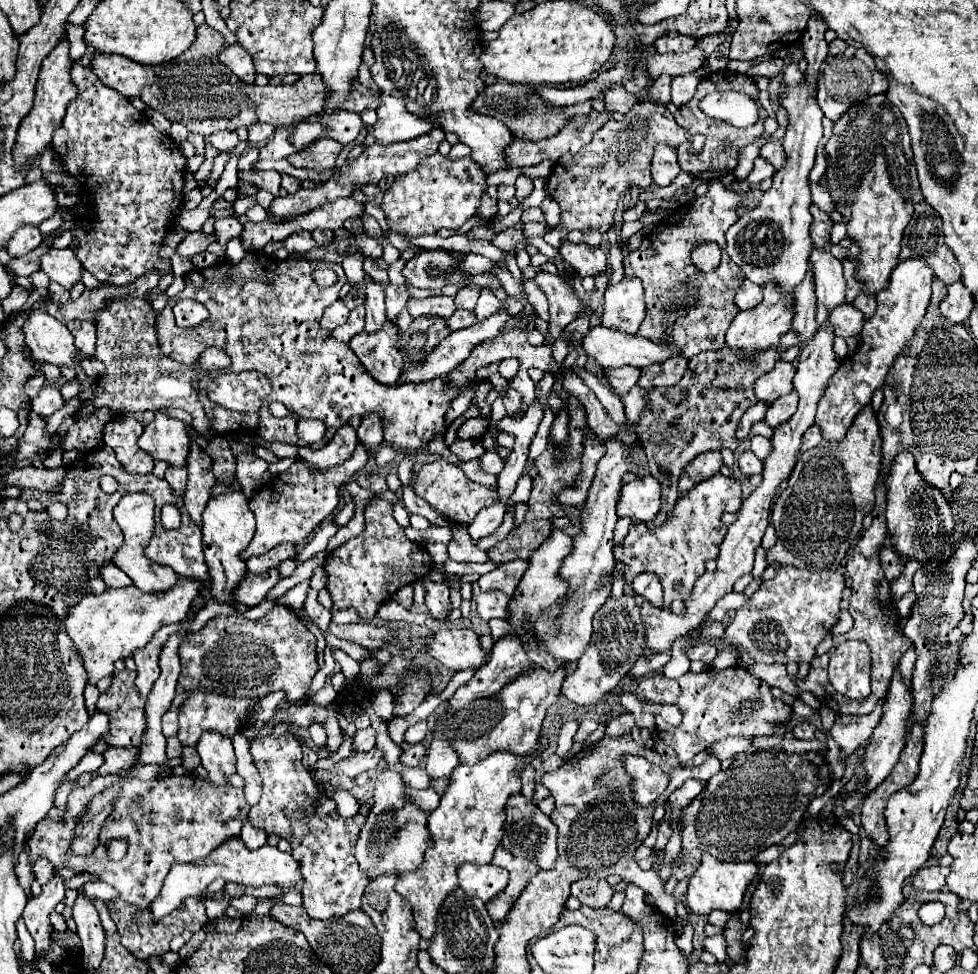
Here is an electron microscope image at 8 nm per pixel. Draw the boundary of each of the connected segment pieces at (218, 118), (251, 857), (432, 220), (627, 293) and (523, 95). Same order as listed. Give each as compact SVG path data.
M208 24L198 26L194 44L180 56L158 66L144 66L118 54L96 54L92 70L98 78L124 96L138 96L150 108L162 112L170 122L184 124L190 132L210 136L218 130L236 130L254 122L268 122L272 126L292 126L312 114L324 110L326 86L320 76L306 74L292 86L286 84L242 84L220 60L218 50L226 44L222 34Z
M232 838L228 842L224 842L220 848L216 848L210 856L192 862L192 864L174 864L170 868L170 874L166 876L166 882L160 890L160 894L156 896L156 900L150 906L152 912L152 920L154 924L158 920L162 920L164 916L168 916L174 910L182 910L184 908L184 900L188 896L202 896L208 888L210 882L214 882L216 878L224 878L226 882L234 882L234 884L242 884L242 886L278 886L278 888L286 888L286 890L296 890L302 892L302 874L300 874L300 864L298 860L294 860L292 854L280 852L274 846L264 844L262 848L250 852L240 838Z
M436 152L434 156L422 160L416 170L396 176L392 186L386 190L380 208L386 214L388 226L400 236L412 240L420 234L434 234L440 228L458 230L478 212L478 204L482 202L482 194L486 194L486 190L486 174L474 158L464 156L452 160Z
M624 276L618 284L610 284L604 294L602 326L636 334L646 312L642 292L642 282L636 276Z
M506 82L488 84L486 90L474 102L474 110L504 122L514 136L526 138L526 140L532 140L532 142L554 136L562 128L562 124L566 124L566 120L568 120L566 114L564 114L566 108L562 108L562 110L550 108L542 98L538 98L534 94L534 88L526 86L526 84L506 84Z

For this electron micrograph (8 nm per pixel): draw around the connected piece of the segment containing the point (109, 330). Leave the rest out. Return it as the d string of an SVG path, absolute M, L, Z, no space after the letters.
M118 298L108 302L104 310L96 314L98 324L98 340L96 340L96 356L100 362L106 364L104 378L94 384L94 398L84 402L78 410L74 424L70 426L66 438L62 440L60 448L66 450L92 450L100 446L104 424L110 422L116 414L134 414L144 410L158 410L158 408L182 408L194 420L192 426L204 434L210 434L208 418L202 410L198 400L198 382L212 374L214 370L226 370L230 366L230 356L222 352L222 348L206 348L202 352L202 364L180 364L170 360L162 354L156 332L154 332L154 316L156 312L148 304L146 298Z

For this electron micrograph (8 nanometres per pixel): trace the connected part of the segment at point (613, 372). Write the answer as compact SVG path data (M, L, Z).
M626 366L626 368L606 368L604 370L604 378L606 384L620 396L624 396L626 392L630 392L636 386L636 380L640 376L640 370L634 366Z

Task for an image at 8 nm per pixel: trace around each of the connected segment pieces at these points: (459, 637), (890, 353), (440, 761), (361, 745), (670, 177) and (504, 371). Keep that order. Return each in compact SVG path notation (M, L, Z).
M464 628L436 630L432 642L428 640L428 652L450 670L478 670L488 660L480 646L480 636Z
M906 260L906 262L900 262L892 270L888 286L878 290L876 314L866 322L866 328L864 328L870 332L870 338L864 340L864 344L858 348L858 352L854 352L852 356L848 356L846 360L840 362L838 370L830 378L830 384L828 384L822 400L818 402L816 424L820 426L824 440L842 440L844 438L854 416L866 404L870 404L874 390L884 384L884 378L886 378L888 370L892 368L894 360L898 358L898 354L902 354L906 350L906 346L910 346L910 340L912 340L918 324L926 316L926 308L930 304L932 278L934 278L934 274L926 262Z
M438 728L432 732L432 742L428 744L428 754L426 754L426 772L432 778L442 778L448 776L454 768L458 766L458 756L452 750L450 744L442 740L442 734Z
M358 730L354 736L354 748L356 750L372 750L376 746L376 732L374 730Z
M658 144L652 158L652 184L668 186L674 182L678 174L680 174L680 166L676 160L676 150L666 144Z
M514 358L500 362L500 368L498 368L500 376L504 376L506 380L512 380L516 376L516 370L518 370L518 360L514 360Z

